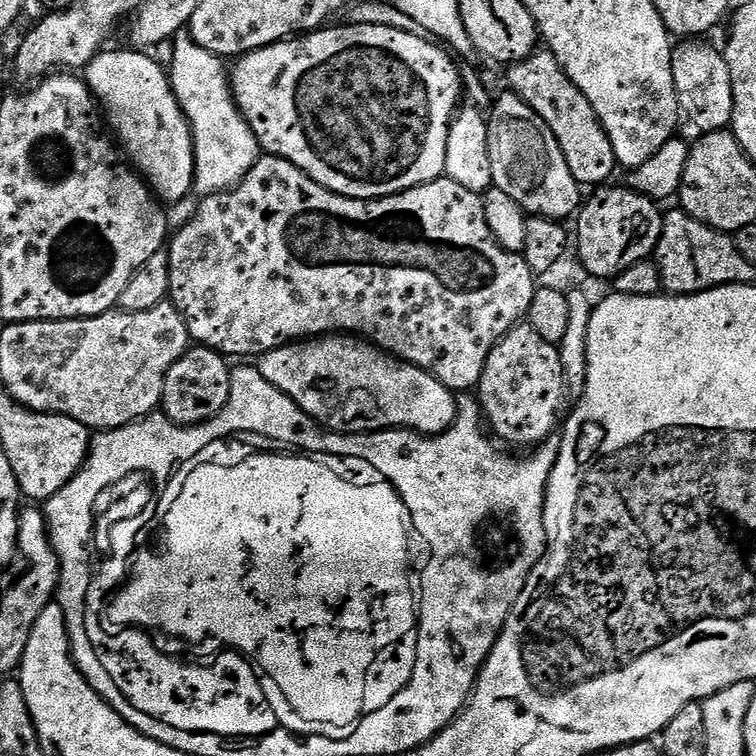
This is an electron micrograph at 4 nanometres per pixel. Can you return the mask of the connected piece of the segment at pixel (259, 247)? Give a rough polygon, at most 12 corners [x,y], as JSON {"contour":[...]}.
{"contour":[[281,156],[171,237],[225,358],[351,334],[453,394],[538,287],[447,178]]}

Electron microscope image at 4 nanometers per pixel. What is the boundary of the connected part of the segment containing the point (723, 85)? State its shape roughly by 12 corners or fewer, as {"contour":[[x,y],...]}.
{"contour":[[673,47],[681,113],[702,134],[727,129],[733,88],[723,53]]}

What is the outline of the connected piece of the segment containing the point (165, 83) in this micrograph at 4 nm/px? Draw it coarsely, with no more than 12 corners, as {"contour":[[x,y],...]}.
{"contour":[[101,50],[83,79],[165,205],[196,183],[192,128],[147,51]]}

